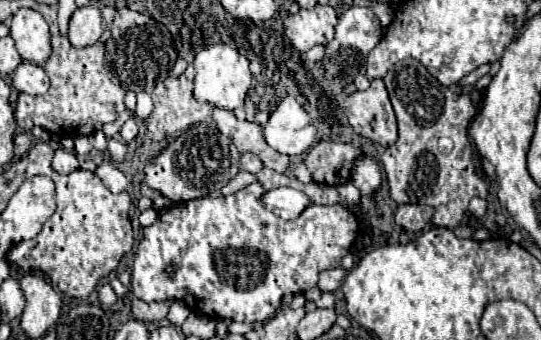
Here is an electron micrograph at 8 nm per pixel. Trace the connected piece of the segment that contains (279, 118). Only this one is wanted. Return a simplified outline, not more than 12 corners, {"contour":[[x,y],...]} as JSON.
{"contour":[[293,96],[271,112],[263,134],[273,150],[299,156],[317,128]]}

